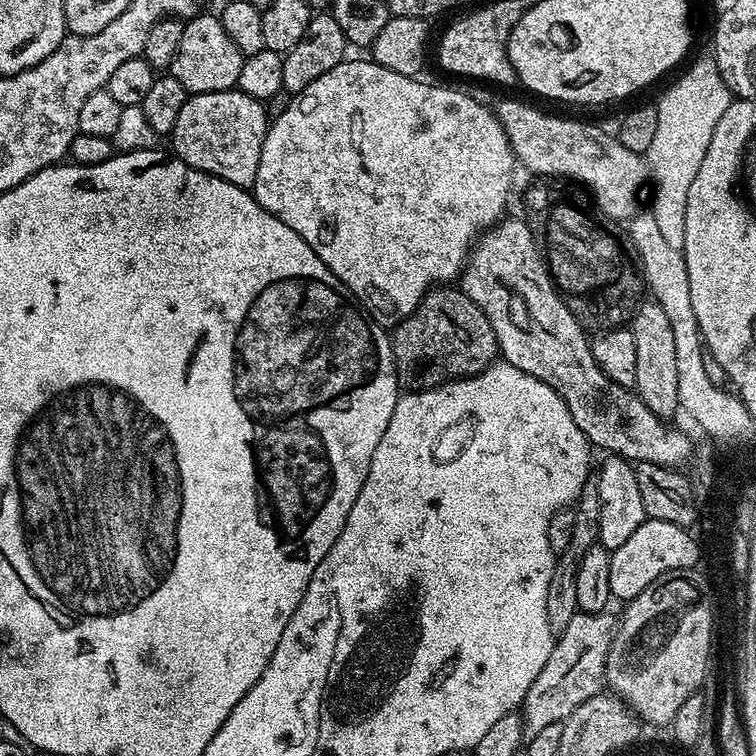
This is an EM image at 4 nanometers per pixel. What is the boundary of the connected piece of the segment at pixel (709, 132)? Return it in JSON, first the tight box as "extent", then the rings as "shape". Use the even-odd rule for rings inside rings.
{"extent":[646,58,733,249],"shape":[[[705,58],[694,61],[661,94],[660,101],[655,101],[658,126],[646,154],[650,192],[652,188],[650,210],[654,214],[654,222],[662,229],[662,239],[670,246],[683,249],[686,242],[686,198],[690,194],[690,185],[702,166],[710,138],[714,138],[714,130],[733,98],[716,61]]]}

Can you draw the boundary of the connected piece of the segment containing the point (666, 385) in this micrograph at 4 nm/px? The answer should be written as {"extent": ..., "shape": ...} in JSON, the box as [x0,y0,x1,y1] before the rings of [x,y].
{"extent":[630,298,682,421],"shape":[[[648,298],[633,312],[630,327],[638,354],[634,391],[660,420],[671,421],[672,415],[679,413],[682,407],[678,398],[678,361],[674,358],[674,330],[670,326],[670,318],[666,318],[666,310],[662,310],[660,304]]]}

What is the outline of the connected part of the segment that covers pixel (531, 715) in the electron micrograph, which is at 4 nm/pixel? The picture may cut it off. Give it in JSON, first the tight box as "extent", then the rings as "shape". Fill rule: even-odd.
{"extent":[522,611,614,737],"shape":[[[577,611],[576,616],[570,618],[570,626],[555,637],[550,658],[546,658],[546,666],[542,666],[538,678],[530,682],[530,690],[522,705],[525,737],[538,734],[542,726],[563,724],[574,710],[578,710],[578,706],[582,706],[582,702],[586,702],[586,698],[601,695],[606,684],[604,671],[614,635],[614,620],[608,615],[607,611]]]}

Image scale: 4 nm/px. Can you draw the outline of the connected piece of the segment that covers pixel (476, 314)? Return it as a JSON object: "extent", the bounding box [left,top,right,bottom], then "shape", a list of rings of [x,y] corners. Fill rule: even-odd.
{"extent":[390,286,498,392],"shape":[[[437,286],[424,295],[414,314],[396,325],[390,339],[399,387],[414,392],[466,376],[479,376],[498,356],[496,335],[486,314],[456,286]]]}

